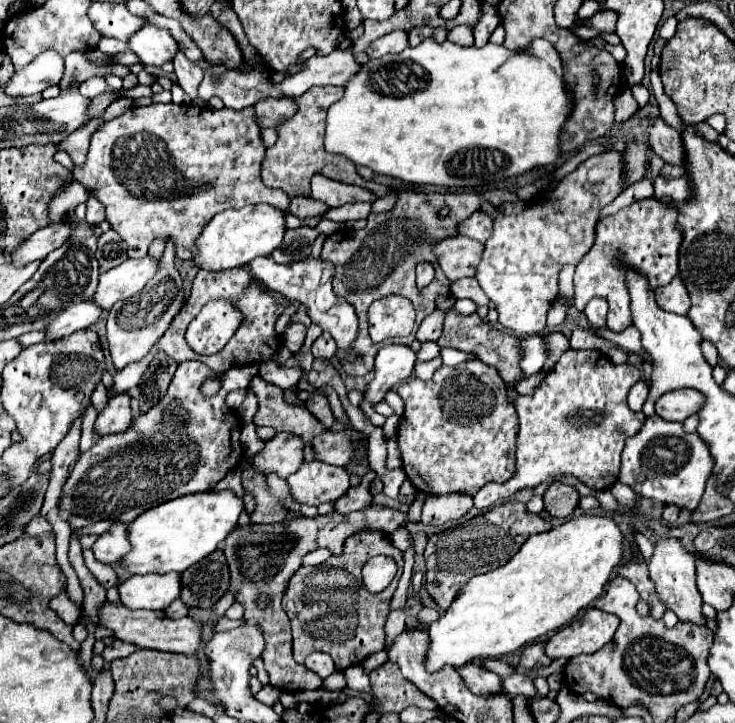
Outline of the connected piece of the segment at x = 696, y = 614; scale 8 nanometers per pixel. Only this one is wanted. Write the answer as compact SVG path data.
M665 537L655 543L655 553L649 561L649 577L655 583L657 595L667 611L673 611L679 621L689 621L693 625L705 625L703 615L703 599L697 589L697 571L695 571L695 555L685 551L675 537Z

